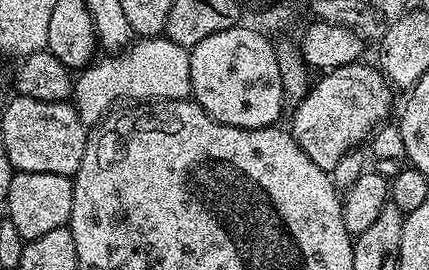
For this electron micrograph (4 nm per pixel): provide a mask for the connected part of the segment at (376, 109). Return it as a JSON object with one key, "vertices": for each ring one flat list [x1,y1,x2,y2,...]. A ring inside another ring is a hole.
{"vertices":[[355,63,336,67,335,69,323,72,318,82,311,84,307,88,306,96,293,106,294,118,288,124,289,132,293,133,296,143,316,163,316,167,324,170,332,170,342,156,359,148,358,144,365,142,373,134,379,125,387,120,390,113,390,93,391,86,388,84,385,73,381,68,373,64]]}

